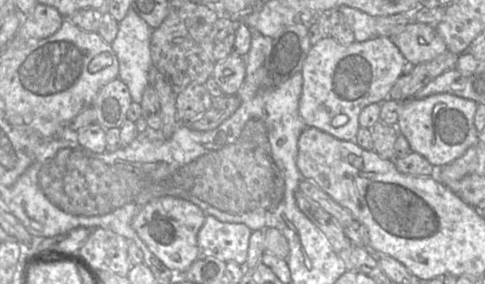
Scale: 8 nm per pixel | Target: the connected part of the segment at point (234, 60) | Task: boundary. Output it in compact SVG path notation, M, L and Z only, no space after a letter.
M230 53L224 60L215 62L212 78L224 95L234 95L241 87L245 74L244 58Z

